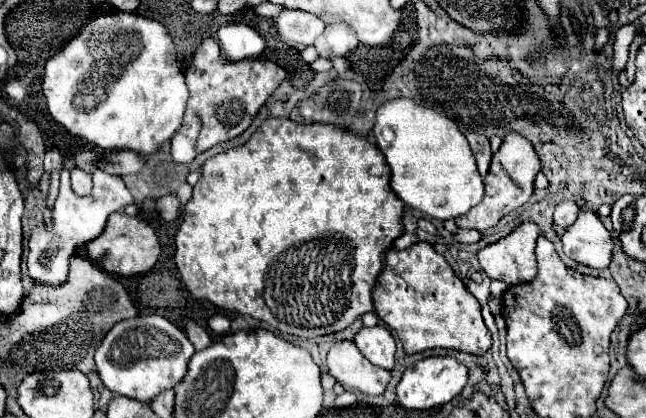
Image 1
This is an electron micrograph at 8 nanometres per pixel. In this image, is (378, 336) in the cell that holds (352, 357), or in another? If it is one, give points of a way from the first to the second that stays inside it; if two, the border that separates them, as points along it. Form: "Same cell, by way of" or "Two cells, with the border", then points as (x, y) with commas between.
Two cells, with the border (353, 340), (358, 350), (372, 364), (391, 371)

